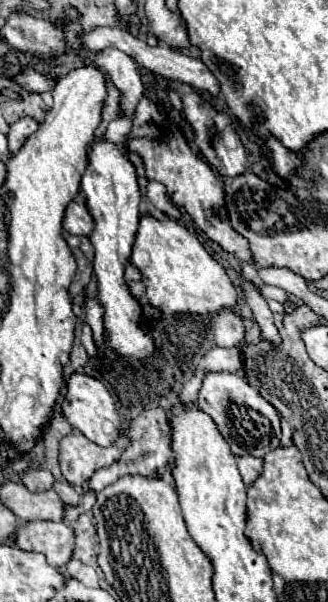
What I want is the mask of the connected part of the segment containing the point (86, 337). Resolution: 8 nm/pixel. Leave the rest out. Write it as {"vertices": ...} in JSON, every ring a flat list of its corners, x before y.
{"vertices":[[82,325,81,343,90,357,96,357,96,346,92,338,92,331,89,325]]}

